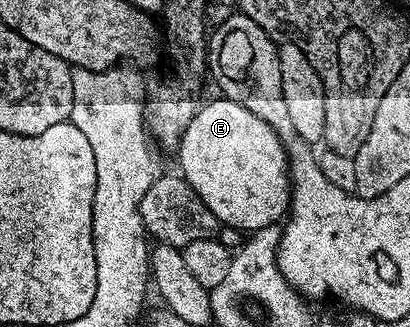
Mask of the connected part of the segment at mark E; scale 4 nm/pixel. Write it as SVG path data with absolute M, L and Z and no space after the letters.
M216 97L212 103L204 102L195 112L189 129L181 137L177 148L179 167L184 181L205 201L209 213L220 224L235 226L237 230L250 233L265 229L265 225L279 223L288 214L291 205L291 175L287 171L287 154L283 142L249 109L237 105L237 101Z

